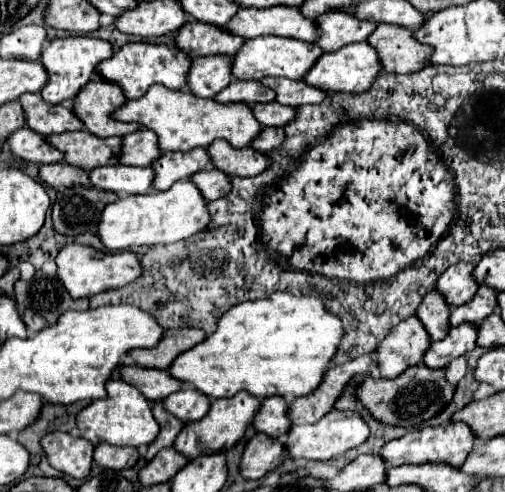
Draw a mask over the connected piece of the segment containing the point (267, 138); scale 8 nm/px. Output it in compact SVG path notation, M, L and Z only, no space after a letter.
M264 127L258 133L258 137L250 143L250 147L260 151L260 153L266 153L266 151L276 149L282 141L284 141L284 129L282 127Z

